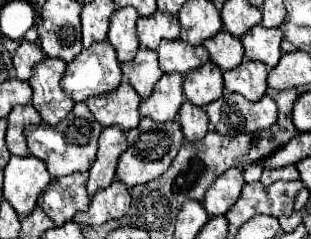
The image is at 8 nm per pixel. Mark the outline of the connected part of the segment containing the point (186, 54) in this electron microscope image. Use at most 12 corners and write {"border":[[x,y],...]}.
{"border":[[162,40],[162,72],[182,76],[210,60],[204,46]]}

